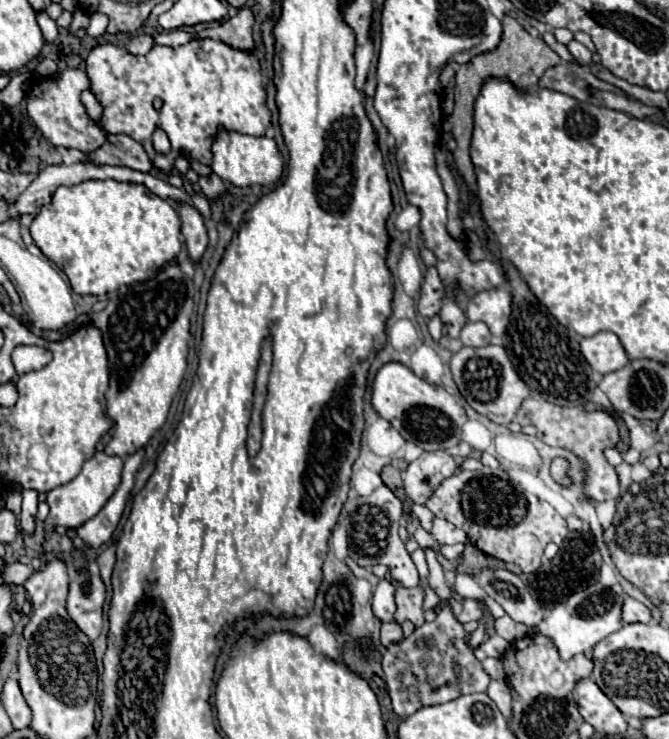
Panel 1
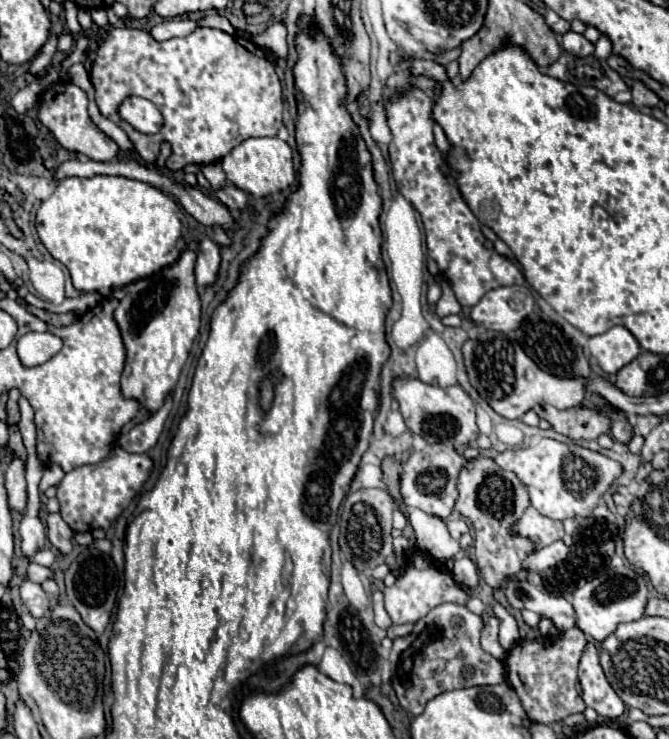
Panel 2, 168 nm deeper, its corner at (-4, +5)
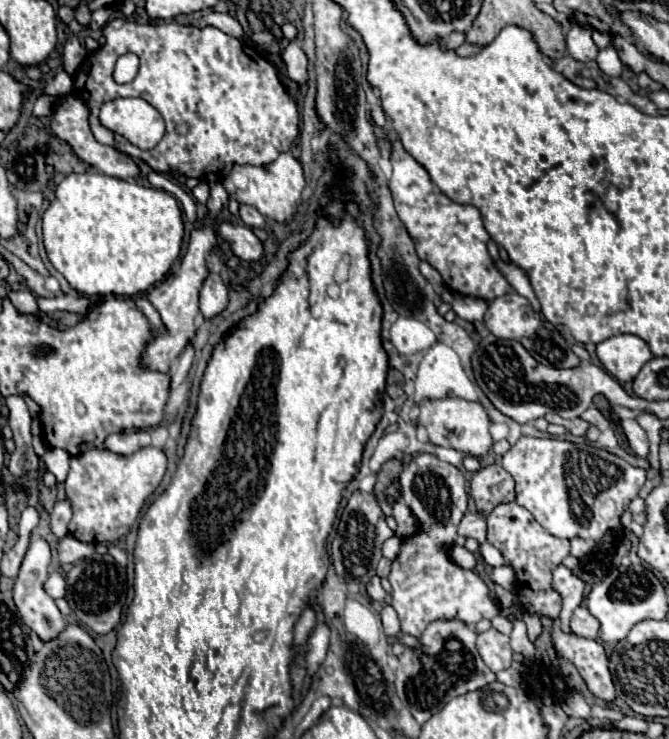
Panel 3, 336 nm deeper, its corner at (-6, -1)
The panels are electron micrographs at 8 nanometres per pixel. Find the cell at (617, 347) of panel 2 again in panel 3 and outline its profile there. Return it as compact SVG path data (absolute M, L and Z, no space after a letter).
M614 335L596 345L602 367L620 383L632 381L644 363L652 359L650 347L636 335Z

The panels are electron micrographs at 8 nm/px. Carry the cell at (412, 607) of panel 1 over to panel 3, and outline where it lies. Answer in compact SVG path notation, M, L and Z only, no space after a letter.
M422 453L404 467L400 475L400 493L420 521L418 535L402 541L400 553L392 561L392 571L388 575L392 583L392 607L400 617L402 633L420 637L426 625L436 619L454 617L466 625L474 625L480 619L496 617L500 609L492 601L488 585L476 573L458 567L448 557L448 549L456 543L456 527L468 507L464 473L432 453Z

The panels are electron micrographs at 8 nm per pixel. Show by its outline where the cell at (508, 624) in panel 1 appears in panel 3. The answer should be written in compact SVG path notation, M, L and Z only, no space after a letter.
M488 629L478 635L478 651L484 663L494 671L504 671L512 665L512 649L510 637L498 633L496 629Z

